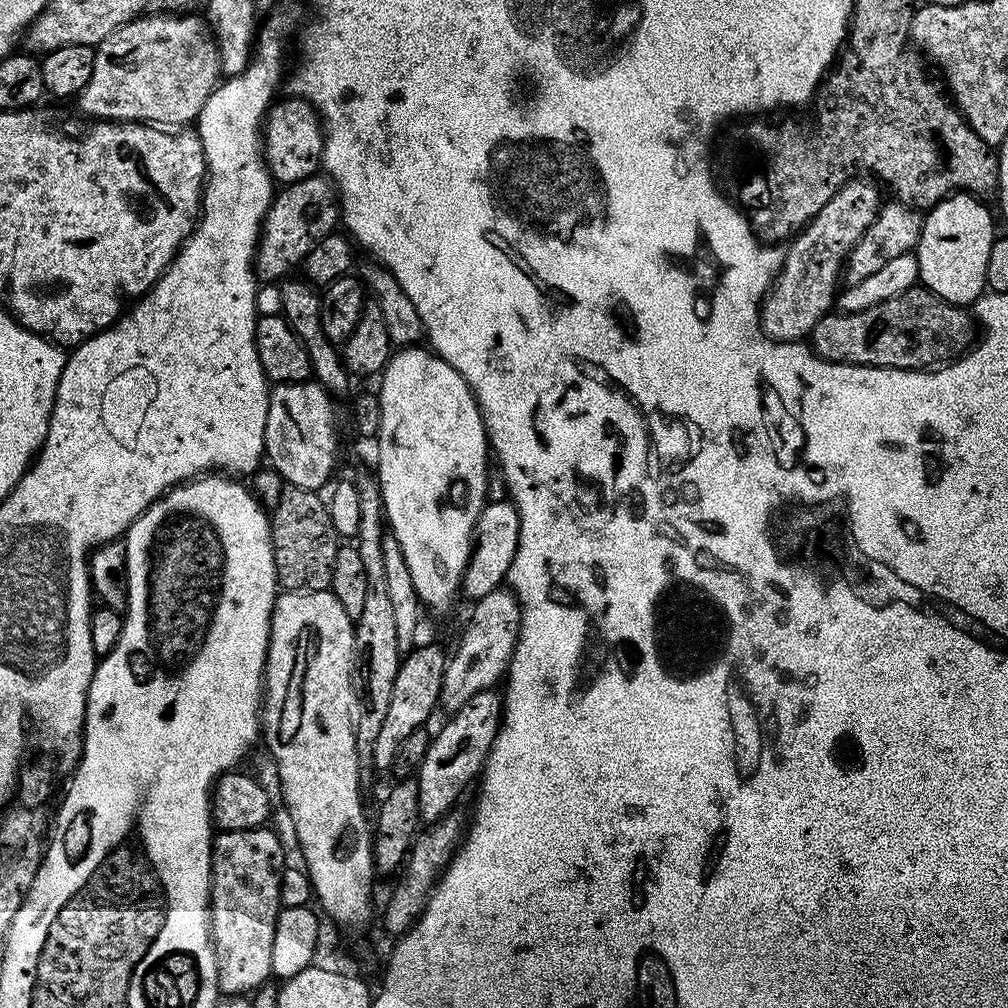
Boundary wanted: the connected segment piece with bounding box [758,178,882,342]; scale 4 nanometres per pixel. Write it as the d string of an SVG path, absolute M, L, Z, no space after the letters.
M868 178L849 179L848 183L843 184L834 194L834 198L830 198L830 202L826 202L826 206L822 206L822 210L818 210L816 217L809 224L804 225L796 233L791 243L787 245L789 248L788 253L784 256L784 265L781 268L779 265L771 287L758 308L758 323L764 329L765 336L769 336L772 341L803 341L811 333L813 326L823 316L827 316L833 311L834 301L838 295L836 279L839 276L841 279L842 273L846 268L848 256L862 238L862 234L866 234L866 230L874 222L877 212L882 207L880 192L871 182L873 183Z

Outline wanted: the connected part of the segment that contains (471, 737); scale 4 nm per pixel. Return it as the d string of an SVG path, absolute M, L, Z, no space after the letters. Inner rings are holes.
M489 690L474 694L466 706L451 713L448 721L440 728L437 736L431 737L426 758L415 777L418 784L418 806L420 819L435 822L457 807L456 799L468 788L472 779L481 775L484 763L488 761L490 750L502 723L502 696L499 691Z

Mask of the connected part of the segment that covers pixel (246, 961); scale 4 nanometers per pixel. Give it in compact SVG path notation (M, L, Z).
M265 826L220 832L212 841L210 927L216 949L218 986L225 997L251 993L274 972L272 947L280 902L280 874L286 867L280 840Z

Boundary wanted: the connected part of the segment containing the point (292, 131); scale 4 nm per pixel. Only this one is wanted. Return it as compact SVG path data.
M293 95L287 99L273 103L262 125L264 161L273 181L280 186L317 175L324 159L324 126L319 112L309 100Z

